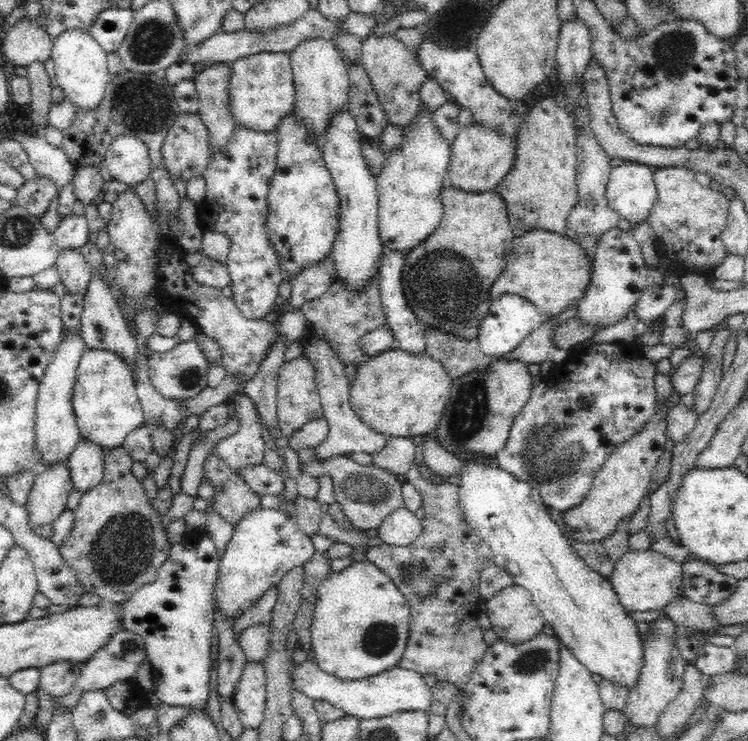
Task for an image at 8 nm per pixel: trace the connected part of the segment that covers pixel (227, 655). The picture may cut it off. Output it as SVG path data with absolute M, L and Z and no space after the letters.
M215 610L213 619L214 628L218 630L219 638L216 692L219 700L224 702L226 698L231 698L239 674L242 674L242 667L248 660L239 643L234 641L232 622L229 622L227 618L223 618L217 610Z

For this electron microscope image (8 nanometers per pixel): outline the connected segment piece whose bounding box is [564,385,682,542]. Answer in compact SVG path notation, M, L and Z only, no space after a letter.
M674 385L668 396L656 395L654 412L650 418L646 419L646 424L640 430L636 430L628 440L614 445L614 448L606 455L584 500L579 505L568 509L568 512L564 511L564 523L572 538L584 542L602 540L607 534L616 530L622 520L636 512L642 497L648 496L648 488L656 465L665 454L666 414L670 408L680 404L681 398L682 394L676 391Z

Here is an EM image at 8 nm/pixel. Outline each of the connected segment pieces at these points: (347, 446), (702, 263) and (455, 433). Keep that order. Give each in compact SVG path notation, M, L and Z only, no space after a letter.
M310 325L307 326L300 342L304 350L303 355L313 363L314 369L317 371L316 384L321 396L324 418L329 423L327 440L320 446L316 446L318 457L323 459L349 452L364 452L364 454L370 455L382 452L388 445L389 437L367 426L350 405L350 388L346 383L345 368L332 352L332 348L326 345L324 341L314 337L314 331L312 331Z
M656 167L654 183L658 187L658 200L646 221L656 232L659 254L668 258L669 272L680 270L704 273L711 266L722 262L727 249L720 238L729 214L729 199L724 193L704 187L696 181L695 171L690 167Z
M496 357L490 359L490 366L486 370L472 370L460 378L454 378L445 411L436 428L439 445L456 456L464 451L480 454L480 456L494 456L506 444L514 417L530 400L534 386L532 385L533 375L528 367L529 364L520 360Z

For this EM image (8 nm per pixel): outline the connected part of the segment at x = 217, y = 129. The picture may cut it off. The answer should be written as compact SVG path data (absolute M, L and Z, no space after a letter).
M212 63L200 72L196 72L194 77L195 90L199 98L199 108L197 110L206 127L208 127L208 139L210 139L210 150L221 149L234 134L236 117L229 110L231 63Z

